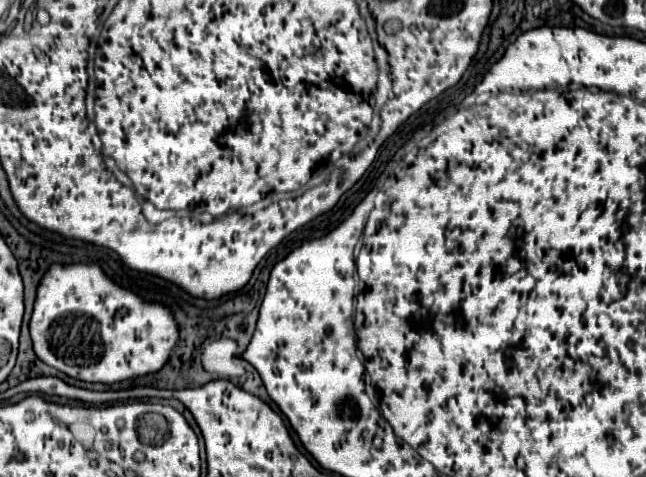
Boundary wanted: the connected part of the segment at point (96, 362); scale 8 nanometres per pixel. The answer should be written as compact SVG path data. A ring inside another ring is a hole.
M54 264L38 286L34 312L30 320L30 336L32 336L34 352L44 364L84 382L114 384L126 378L136 378L148 372L158 372L166 364L178 340L178 326L172 314L162 304L144 302L130 290L110 280L96 264L92 266Z

